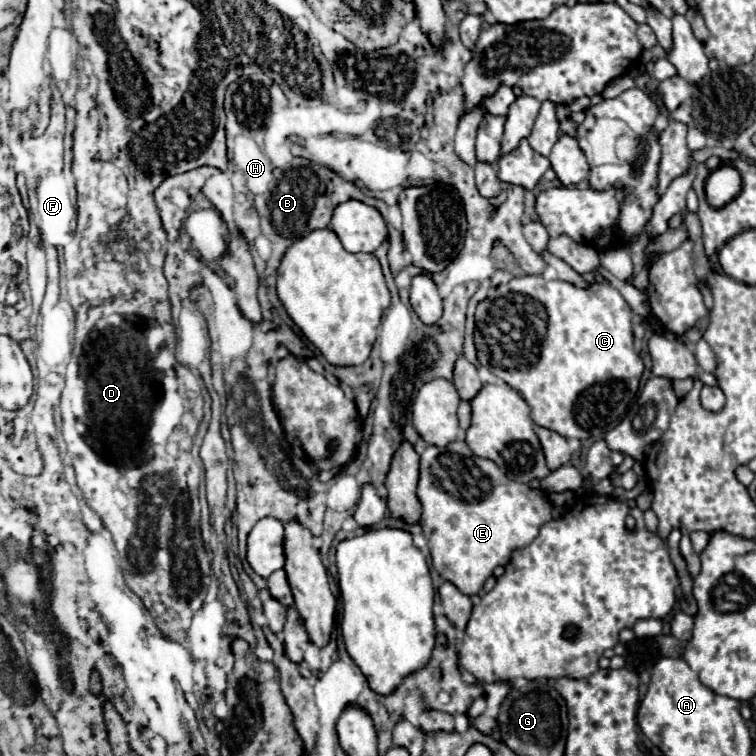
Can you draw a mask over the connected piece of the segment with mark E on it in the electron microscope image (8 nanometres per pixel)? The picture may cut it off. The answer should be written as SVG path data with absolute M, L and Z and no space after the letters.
M456 440L446 448L428 446L420 456L420 482L417 485L418 500L422 504L420 526L428 540L432 564L438 574L452 582L464 594L478 594L484 582L492 576L496 566L506 566L512 552L528 546L540 532L540 526L552 518L552 504L544 490L530 490L526 484L508 480L498 484L490 480L480 468L480 458L466 446L466 442Z

